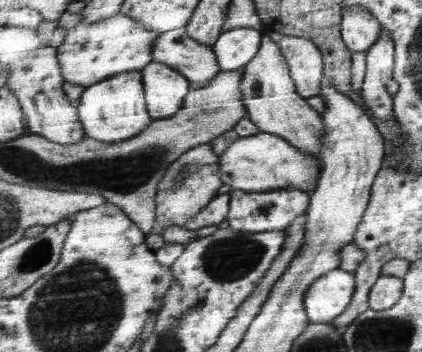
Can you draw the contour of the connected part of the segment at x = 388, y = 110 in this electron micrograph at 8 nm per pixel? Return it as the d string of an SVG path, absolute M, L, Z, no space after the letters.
M383 29L383 35L367 53L367 58L368 71L363 97L369 103L375 119L396 120L395 96L391 94L387 85L395 76L397 47L389 29Z

